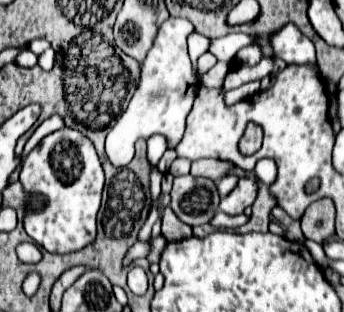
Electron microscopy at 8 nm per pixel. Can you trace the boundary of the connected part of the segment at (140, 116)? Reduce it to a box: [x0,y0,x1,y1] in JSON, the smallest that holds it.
[106,18,198,168]

